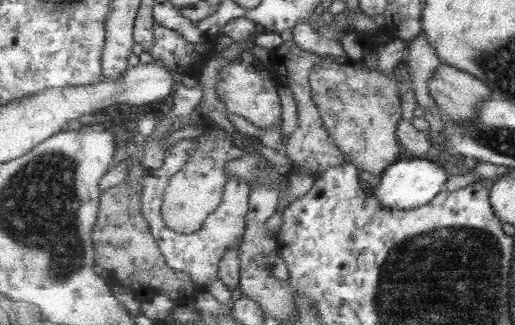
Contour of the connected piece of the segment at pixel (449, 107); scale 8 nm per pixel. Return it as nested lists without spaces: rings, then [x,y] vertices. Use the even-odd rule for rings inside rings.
[[[443,62],[429,79],[429,90],[440,110],[455,123],[471,123],[483,101],[491,99],[491,88],[485,82]]]

